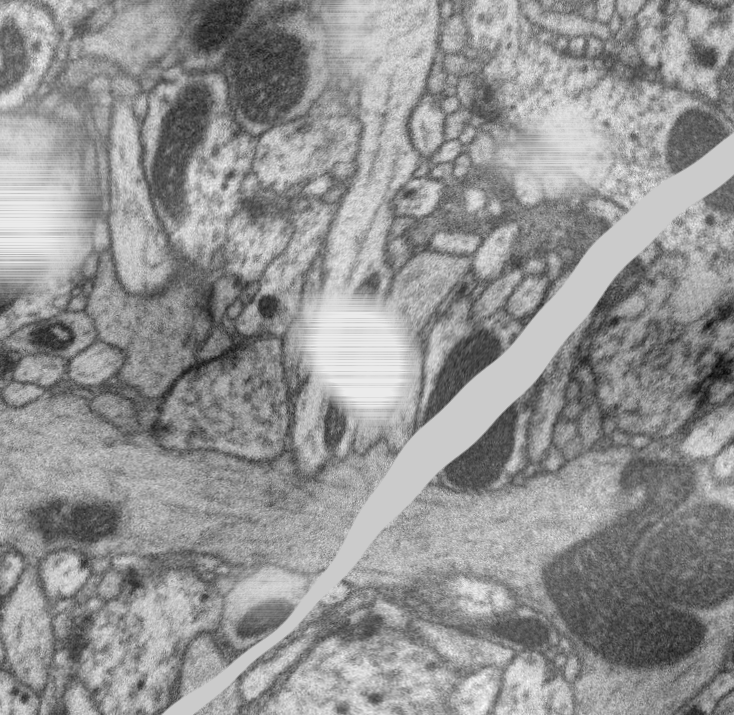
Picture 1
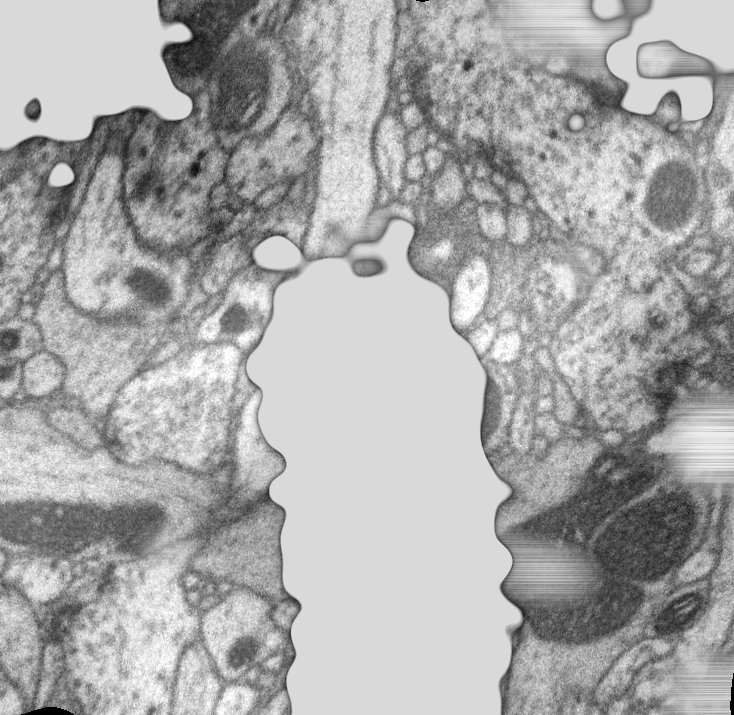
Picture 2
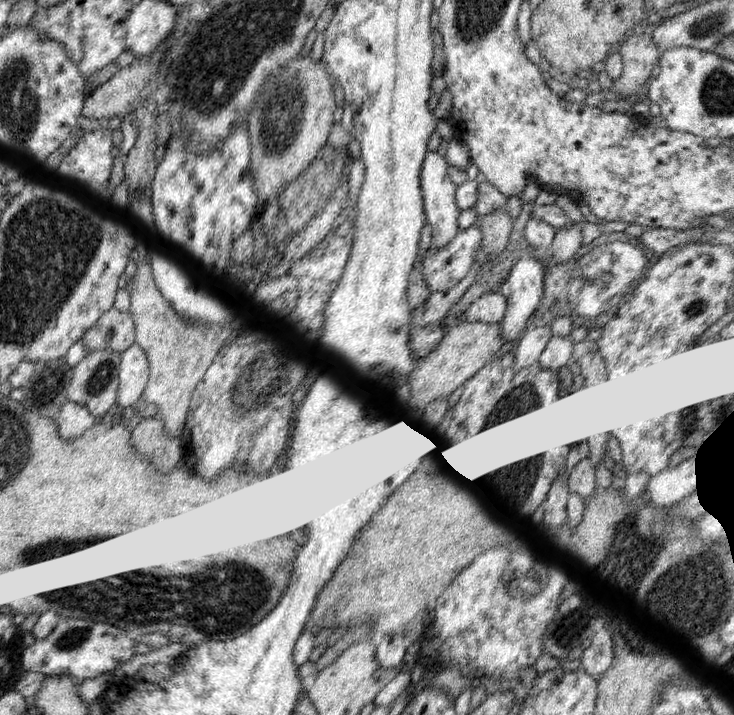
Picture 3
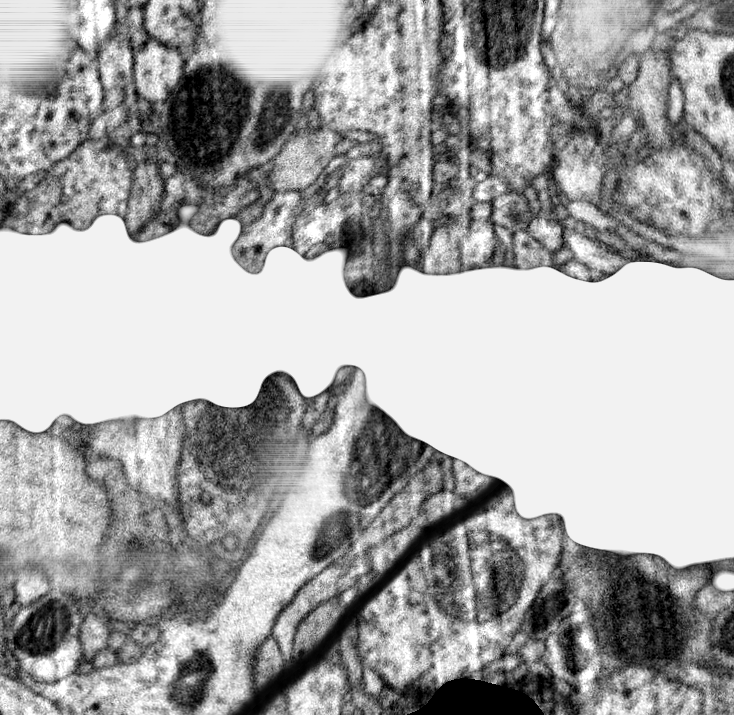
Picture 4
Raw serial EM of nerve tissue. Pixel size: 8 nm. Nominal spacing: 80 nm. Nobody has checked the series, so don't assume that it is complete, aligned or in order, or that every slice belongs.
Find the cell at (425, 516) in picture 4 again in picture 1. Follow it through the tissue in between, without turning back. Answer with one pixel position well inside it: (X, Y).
(399, 429)

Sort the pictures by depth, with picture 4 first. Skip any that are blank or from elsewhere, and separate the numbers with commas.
4, 3, 2, 1

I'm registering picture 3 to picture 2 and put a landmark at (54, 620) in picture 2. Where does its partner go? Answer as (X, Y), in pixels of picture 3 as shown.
(115, 694)

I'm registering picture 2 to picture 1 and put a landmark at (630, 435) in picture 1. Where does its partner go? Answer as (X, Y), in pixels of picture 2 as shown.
(608, 428)

